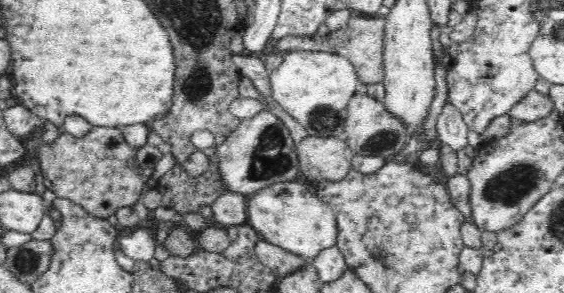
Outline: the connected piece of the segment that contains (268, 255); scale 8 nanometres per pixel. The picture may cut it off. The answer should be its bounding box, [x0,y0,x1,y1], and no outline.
[254,238,305,276]

